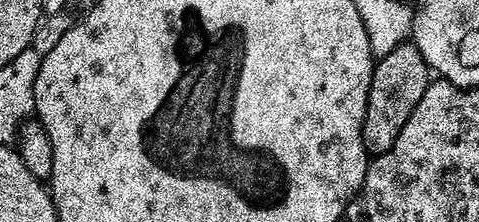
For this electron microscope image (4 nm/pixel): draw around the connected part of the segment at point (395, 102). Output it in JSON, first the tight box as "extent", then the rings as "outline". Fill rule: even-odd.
{"extent":[363,43,433,154],"outline":[[[404,43],[393,47],[375,62],[375,70],[369,83],[369,99],[363,120],[363,142],[368,154],[384,153],[397,143],[397,135],[401,135],[401,127],[409,123],[409,115],[413,115],[413,107],[421,103],[421,95],[425,95],[433,74],[428,69],[421,51],[417,51],[414,43]]]}

